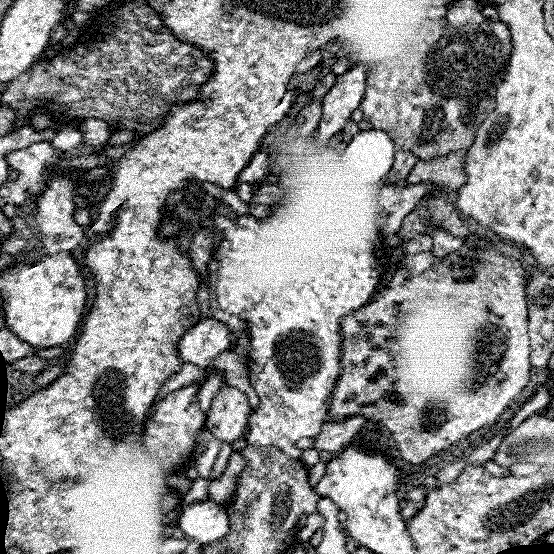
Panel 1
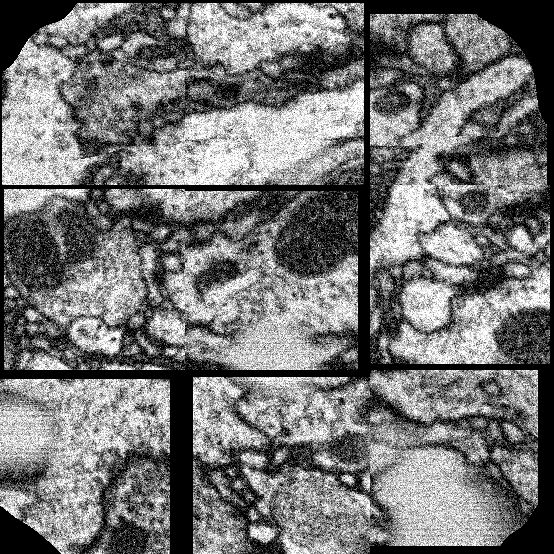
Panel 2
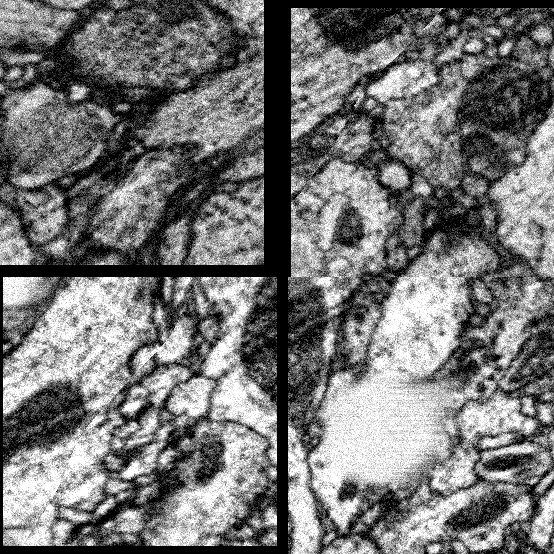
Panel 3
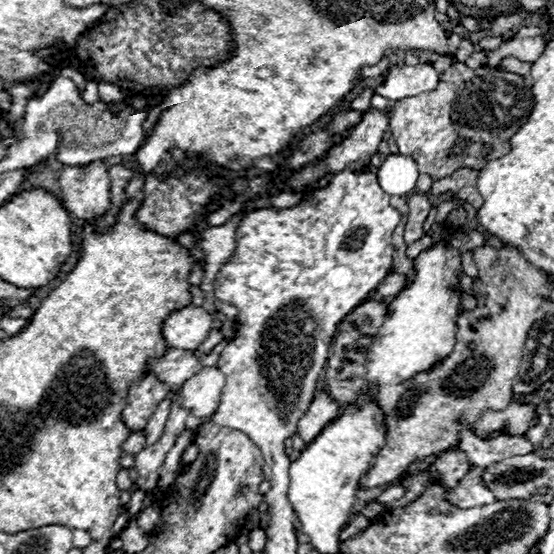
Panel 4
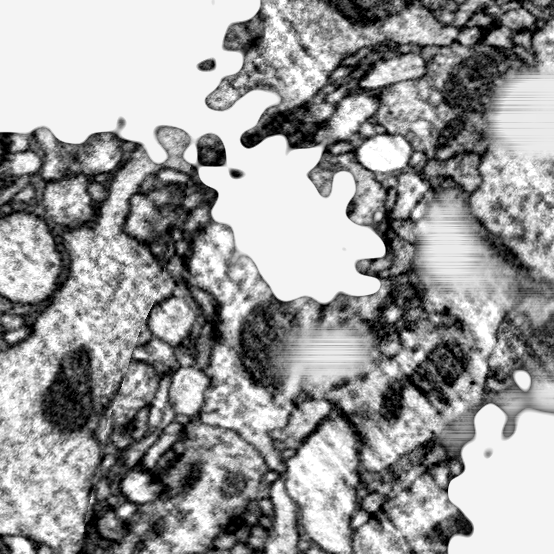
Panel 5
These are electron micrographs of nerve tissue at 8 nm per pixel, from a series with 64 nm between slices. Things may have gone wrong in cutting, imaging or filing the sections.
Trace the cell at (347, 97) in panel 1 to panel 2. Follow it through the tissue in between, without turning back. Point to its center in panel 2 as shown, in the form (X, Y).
(163, 322)

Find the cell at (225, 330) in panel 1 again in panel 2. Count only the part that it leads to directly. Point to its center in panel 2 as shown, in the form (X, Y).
(422, 303)

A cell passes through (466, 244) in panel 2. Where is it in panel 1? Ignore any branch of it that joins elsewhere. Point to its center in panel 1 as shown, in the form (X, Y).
(227, 420)

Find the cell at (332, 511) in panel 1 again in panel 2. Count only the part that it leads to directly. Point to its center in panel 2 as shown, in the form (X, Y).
(307, 264)

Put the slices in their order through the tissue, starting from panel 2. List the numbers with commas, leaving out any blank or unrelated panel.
2, 3, 4, 5, 1

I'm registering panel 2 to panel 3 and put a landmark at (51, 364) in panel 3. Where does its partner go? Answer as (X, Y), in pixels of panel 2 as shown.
(479, 376)

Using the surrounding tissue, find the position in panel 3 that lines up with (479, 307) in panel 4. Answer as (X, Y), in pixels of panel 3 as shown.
(477, 317)

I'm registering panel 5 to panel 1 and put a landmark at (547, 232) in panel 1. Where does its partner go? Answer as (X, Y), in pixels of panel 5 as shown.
(542, 253)

